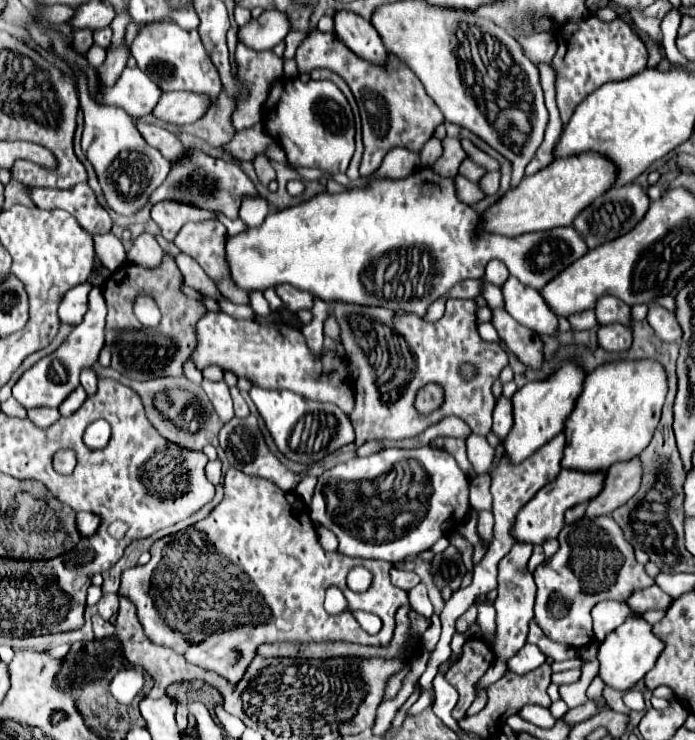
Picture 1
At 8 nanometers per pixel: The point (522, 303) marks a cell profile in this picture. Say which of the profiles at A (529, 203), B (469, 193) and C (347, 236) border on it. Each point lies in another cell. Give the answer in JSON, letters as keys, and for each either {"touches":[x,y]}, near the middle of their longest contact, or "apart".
{"A":"apart","B":"apart","C":{"touches":[524,284]}}

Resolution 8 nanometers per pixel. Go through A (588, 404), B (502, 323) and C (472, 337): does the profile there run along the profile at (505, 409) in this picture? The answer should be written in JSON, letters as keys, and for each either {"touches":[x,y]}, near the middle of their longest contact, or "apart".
{"A":"apart","B":"apart","C":{"touches":[492,414]}}

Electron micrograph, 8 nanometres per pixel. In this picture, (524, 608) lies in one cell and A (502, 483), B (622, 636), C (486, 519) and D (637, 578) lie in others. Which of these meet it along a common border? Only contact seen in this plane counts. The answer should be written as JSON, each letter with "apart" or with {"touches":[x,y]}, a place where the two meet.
{"A":{"touches":[498,565]},"B":"apart","C":"apart","D":{"touches":[535,594]}}

